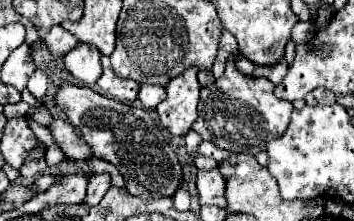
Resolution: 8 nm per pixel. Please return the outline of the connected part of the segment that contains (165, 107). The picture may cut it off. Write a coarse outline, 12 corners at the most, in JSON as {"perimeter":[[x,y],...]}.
{"perimeter":[[196,68],[166,84],[162,126],[186,136],[198,118]]}

